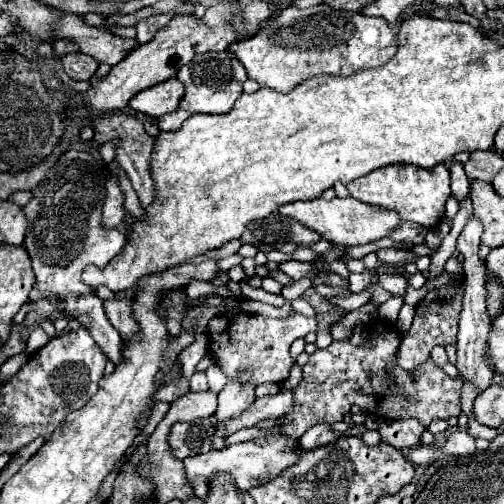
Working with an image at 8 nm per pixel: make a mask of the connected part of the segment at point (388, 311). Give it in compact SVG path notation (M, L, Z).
M389 298L381 308L379 308L379 318L385 322L395 322L399 316L399 310L403 306L403 298Z

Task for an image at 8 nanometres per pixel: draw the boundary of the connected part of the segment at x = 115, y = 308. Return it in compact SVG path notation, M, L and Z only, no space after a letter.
M123 298L107 300L105 314L109 322L119 330L121 336L129 338L137 332L137 322L133 320L133 314L131 314L131 300L123 300Z

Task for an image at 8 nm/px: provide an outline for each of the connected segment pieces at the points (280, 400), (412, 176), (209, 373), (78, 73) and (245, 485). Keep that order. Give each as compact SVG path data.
M281 390L275 396L267 398L255 398L253 408L245 412L245 416L237 416L237 420L229 420L229 434L241 430L241 428L251 428L257 422L265 418L275 418L279 420L281 416L289 414L293 410L293 392L291 390Z
M391 164L349 182L347 190L361 202L395 210L397 214L401 214L401 220L411 220L427 228L435 228L441 222L445 214L445 202L451 194L449 170L445 164L437 164L437 168L431 170L413 168L413 164Z
M214 363L208 367L205 371L208 380L209 390L218 394L220 390L222 390L225 386L225 383L228 382L228 379L225 373L221 370L220 367L212 367L212 366L219 366L218 364Z
M83 52L67 54L61 60L67 76L73 80L91 80L91 76L97 72L97 66L99 66L97 60L93 60L91 56L85 56Z
M269 436L269 438L255 438L249 442L239 442L223 450L209 450L207 454L197 454L183 462L185 462L187 476L203 476L207 480L213 472L227 472L235 478L237 486L247 492L249 488L255 488L257 484L265 484L277 478L285 468L297 464L301 450L303 448L297 440L291 440L287 436Z

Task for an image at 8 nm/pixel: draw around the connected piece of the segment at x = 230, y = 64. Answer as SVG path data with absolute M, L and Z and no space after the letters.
M223 50L197 54L177 72L177 78L185 84L185 96L179 104L183 110L187 110L189 114L227 114L243 92L247 72L245 68L241 68L241 62L231 52Z

